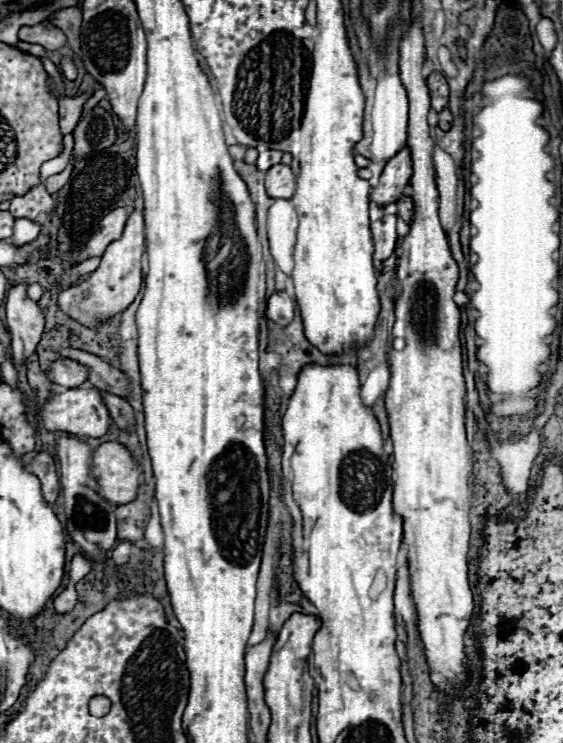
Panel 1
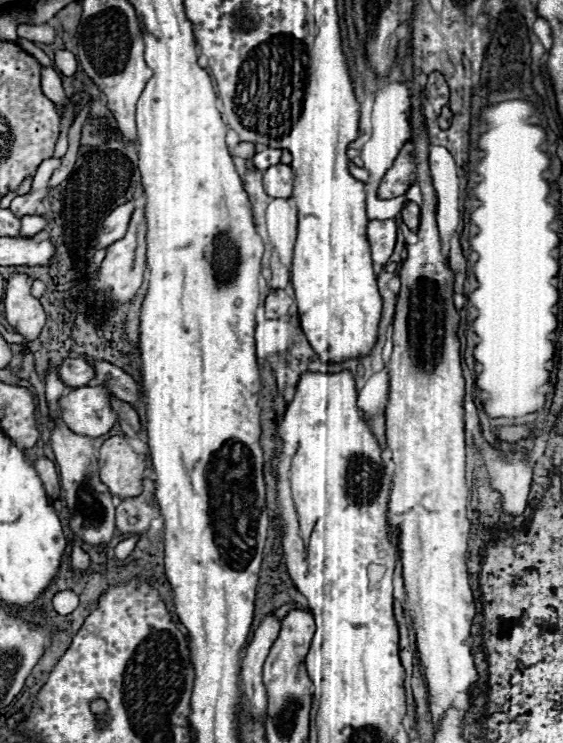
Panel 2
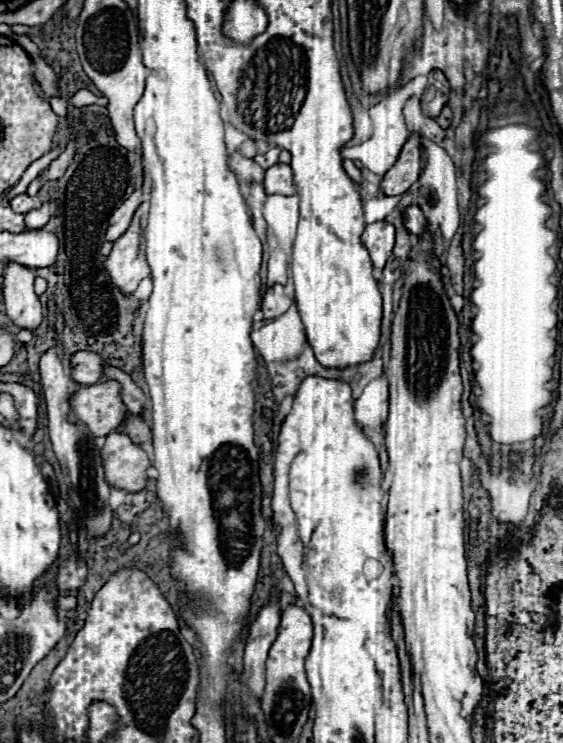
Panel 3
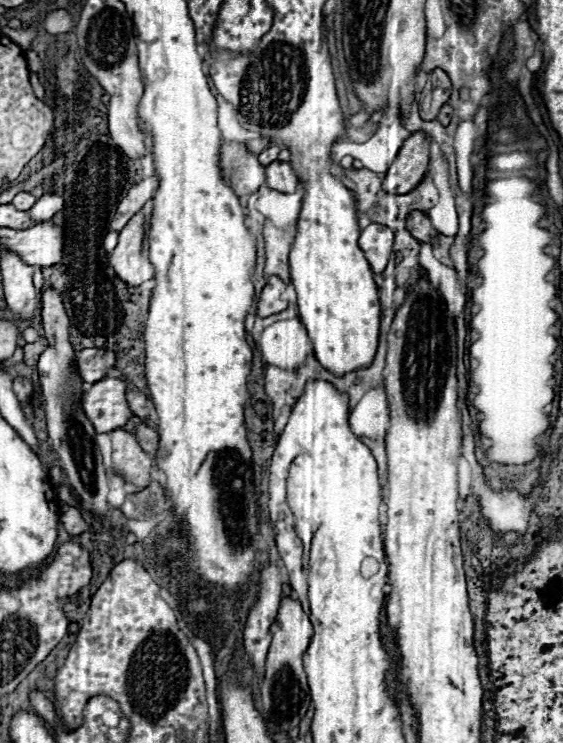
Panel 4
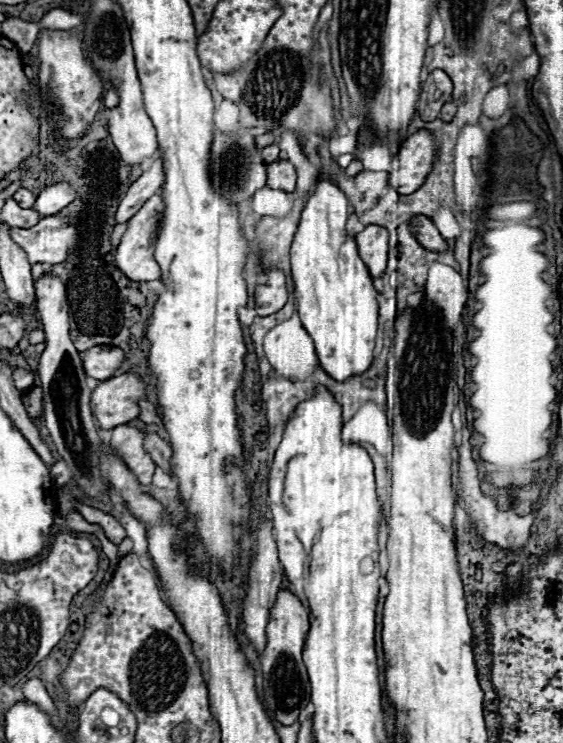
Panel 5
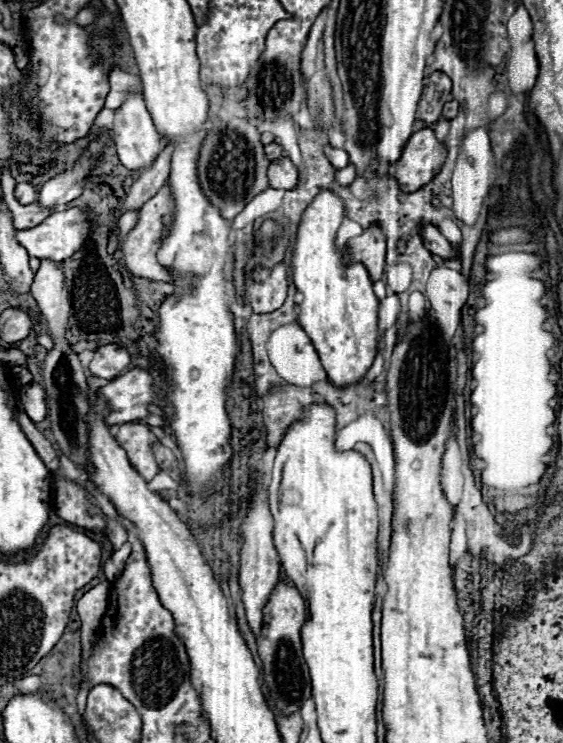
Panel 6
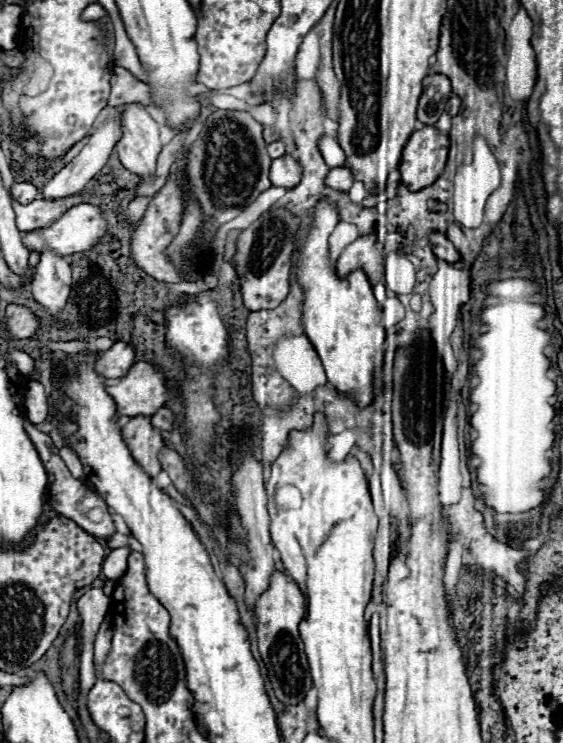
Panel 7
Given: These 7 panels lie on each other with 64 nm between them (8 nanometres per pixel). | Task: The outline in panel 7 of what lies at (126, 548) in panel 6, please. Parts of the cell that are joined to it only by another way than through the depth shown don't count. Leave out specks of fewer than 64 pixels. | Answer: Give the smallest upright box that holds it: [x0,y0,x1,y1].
[102,546,132,580]

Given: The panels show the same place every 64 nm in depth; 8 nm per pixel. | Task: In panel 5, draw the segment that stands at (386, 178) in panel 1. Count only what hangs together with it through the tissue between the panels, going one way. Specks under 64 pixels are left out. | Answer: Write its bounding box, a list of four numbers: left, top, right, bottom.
[388,130,438,194]

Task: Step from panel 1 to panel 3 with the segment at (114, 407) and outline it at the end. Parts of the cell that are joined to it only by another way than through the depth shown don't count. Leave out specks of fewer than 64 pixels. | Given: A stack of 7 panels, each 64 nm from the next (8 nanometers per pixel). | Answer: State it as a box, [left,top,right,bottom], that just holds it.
[124,410,152,444]

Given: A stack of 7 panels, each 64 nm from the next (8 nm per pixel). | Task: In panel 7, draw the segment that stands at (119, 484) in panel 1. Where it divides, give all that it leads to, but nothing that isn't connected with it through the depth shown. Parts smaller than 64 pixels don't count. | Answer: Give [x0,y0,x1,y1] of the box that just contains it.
[122,416,164,478]

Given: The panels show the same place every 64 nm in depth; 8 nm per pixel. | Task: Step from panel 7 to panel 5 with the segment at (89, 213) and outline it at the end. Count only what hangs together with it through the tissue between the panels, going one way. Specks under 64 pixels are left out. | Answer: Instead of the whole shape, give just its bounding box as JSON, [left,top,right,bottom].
[10,216,76,264]

